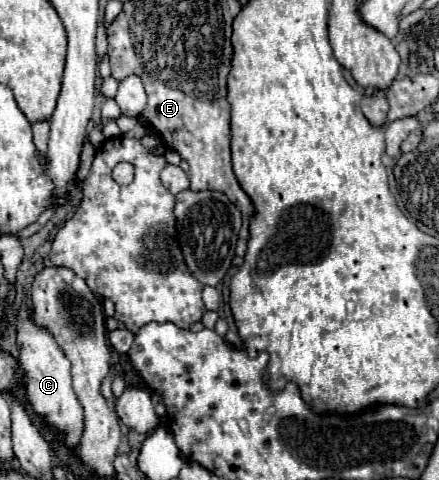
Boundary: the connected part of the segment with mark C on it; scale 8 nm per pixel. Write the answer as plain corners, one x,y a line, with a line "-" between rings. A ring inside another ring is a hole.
22,307
16,315
16,345
20,353
20,365
26,373
26,391
28,401
32,403
34,411
46,417
58,431
66,435
66,445
76,447
80,443
80,435
84,431
84,413
70,381
70,361
62,347
56,343
52,333
46,327
36,325
34,313
28,307

